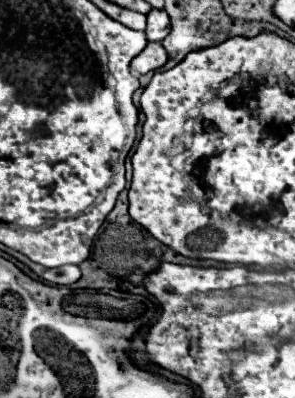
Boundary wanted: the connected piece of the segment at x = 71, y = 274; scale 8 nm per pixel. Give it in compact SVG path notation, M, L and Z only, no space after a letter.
M26 262L26 266L36 274L40 276L42 280L50 282L50 284L58 284L58 286L70 286L74 284L76 280L80 280L80 268L78 266L62 266L62 268L44 268L40 264L34 264L34 262Z

